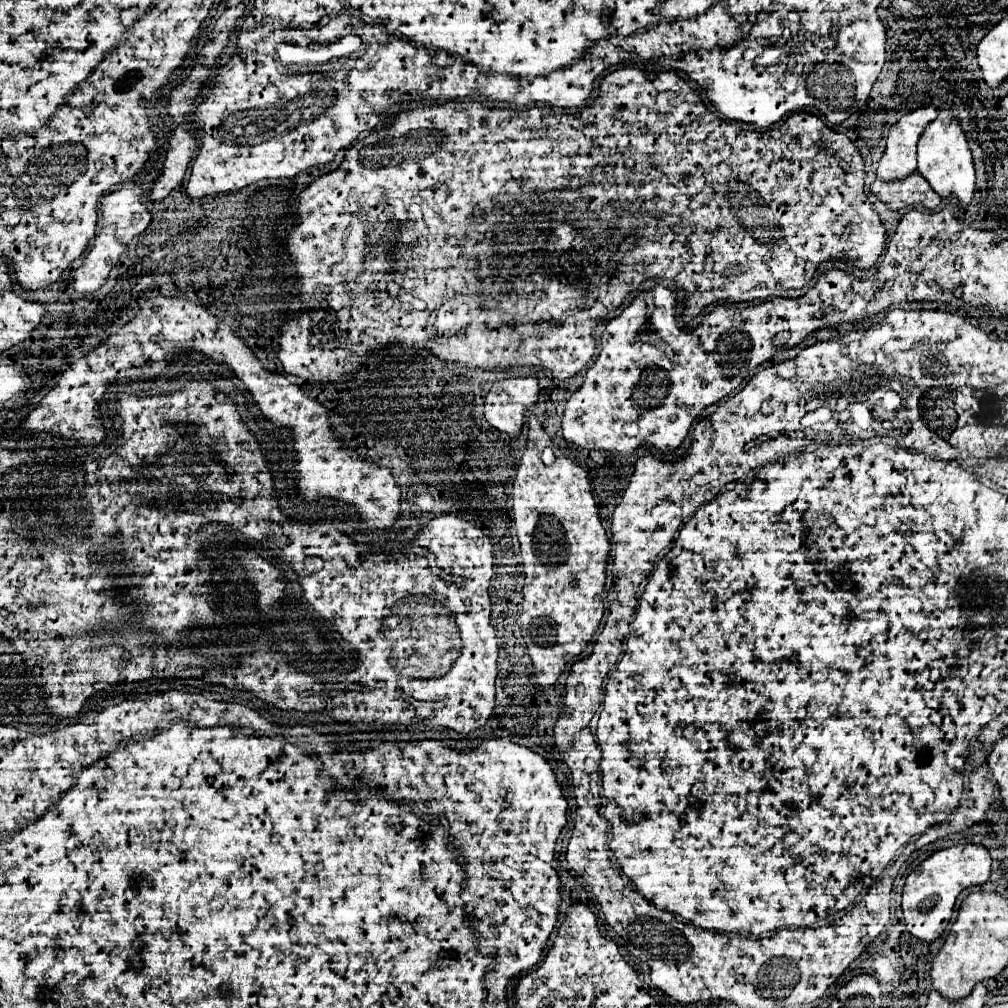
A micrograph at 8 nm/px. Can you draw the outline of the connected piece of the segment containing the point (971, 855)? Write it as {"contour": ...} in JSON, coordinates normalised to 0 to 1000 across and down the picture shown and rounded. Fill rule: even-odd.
{"contour":[[[959,836],[926,846],[908,864],[902,866],[896,880],[894,902],[896,902],[900,924],[914,934],[920,936],[928,934],[938,924],[943,912],[943,904],[949,888],[963,878],[979,876],[981,868],[983,868],[983,848],[975,838]]]}

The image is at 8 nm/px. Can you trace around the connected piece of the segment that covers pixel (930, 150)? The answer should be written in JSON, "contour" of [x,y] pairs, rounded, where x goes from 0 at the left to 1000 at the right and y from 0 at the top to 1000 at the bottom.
{"contour":[[[941,108],[932,110],[932,116],[918,128],[910,146],[912,146],[910,172],[920,178],[920,182],[928,188],[928,191],[934,197],[945,193],[949,195],[951,205],[959,205],[967,189],[967,168],[957,132],[953,130],[953,124],[945,118],[945,112]]]}

